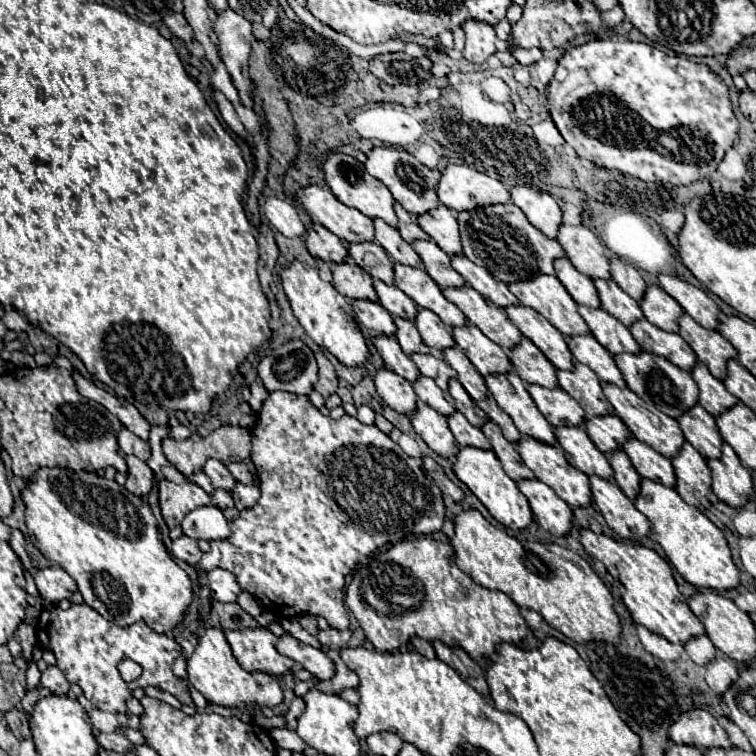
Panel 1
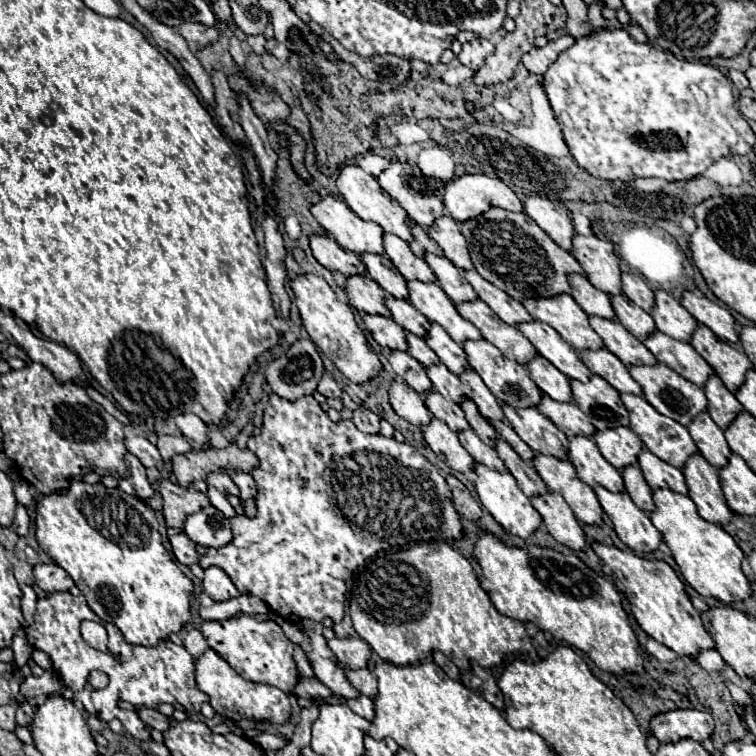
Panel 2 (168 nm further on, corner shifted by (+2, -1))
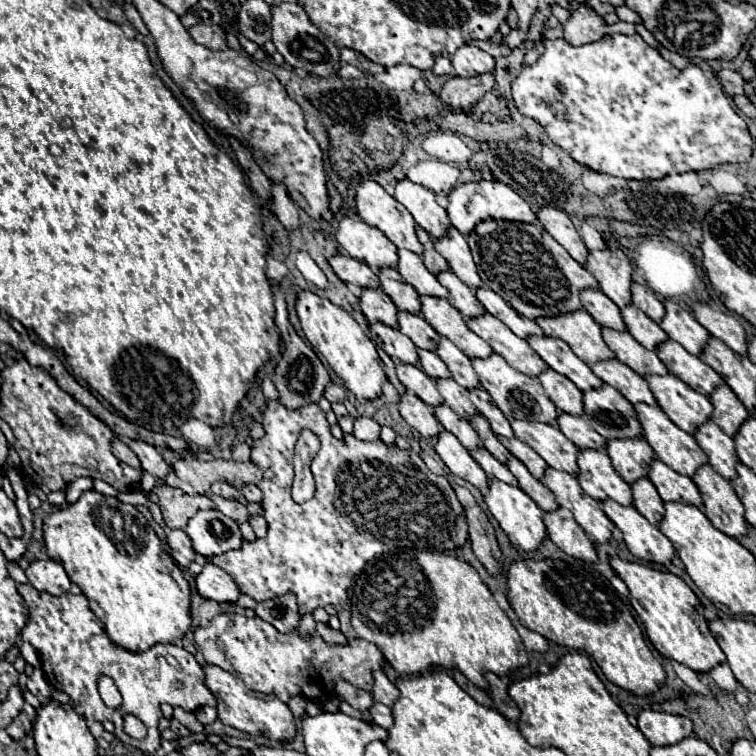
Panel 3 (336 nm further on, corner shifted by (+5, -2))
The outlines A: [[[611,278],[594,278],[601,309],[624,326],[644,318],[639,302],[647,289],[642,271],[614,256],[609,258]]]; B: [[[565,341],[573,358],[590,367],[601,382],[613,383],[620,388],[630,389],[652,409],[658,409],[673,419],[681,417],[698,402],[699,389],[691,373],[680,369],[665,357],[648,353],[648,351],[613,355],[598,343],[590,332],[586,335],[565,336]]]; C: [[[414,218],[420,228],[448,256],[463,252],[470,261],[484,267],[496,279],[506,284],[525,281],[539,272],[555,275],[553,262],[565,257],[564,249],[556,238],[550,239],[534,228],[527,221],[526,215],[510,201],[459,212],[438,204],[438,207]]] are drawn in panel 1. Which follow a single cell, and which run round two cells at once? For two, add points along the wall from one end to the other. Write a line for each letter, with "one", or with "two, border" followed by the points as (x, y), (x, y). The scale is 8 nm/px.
A: two, border (611, 277), (626, 293), (638, 302)
B: two, border (613, 355), (613, 360), (627, 387)
C: two, border (457, 212), (456, 220), (462, 251)

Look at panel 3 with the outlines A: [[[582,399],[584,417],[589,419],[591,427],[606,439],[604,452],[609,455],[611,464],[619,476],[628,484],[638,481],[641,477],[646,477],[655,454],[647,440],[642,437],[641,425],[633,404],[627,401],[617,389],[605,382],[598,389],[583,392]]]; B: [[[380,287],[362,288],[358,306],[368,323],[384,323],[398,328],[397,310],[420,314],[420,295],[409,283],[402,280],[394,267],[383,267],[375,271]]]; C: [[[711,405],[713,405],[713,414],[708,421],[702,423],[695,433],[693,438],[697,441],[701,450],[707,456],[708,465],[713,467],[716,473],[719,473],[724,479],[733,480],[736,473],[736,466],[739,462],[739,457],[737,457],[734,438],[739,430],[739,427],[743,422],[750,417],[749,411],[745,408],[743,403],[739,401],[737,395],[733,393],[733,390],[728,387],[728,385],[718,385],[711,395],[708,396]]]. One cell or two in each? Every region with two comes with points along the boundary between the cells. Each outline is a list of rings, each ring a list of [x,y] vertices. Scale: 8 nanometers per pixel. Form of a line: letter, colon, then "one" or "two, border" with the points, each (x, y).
A: two, border (641, 436), (610, 438), (606, 441)
B: two, border (380, 286), (390, 298), (398, 309)
C: two, border (710, 417), (726, 434), (733, 438)

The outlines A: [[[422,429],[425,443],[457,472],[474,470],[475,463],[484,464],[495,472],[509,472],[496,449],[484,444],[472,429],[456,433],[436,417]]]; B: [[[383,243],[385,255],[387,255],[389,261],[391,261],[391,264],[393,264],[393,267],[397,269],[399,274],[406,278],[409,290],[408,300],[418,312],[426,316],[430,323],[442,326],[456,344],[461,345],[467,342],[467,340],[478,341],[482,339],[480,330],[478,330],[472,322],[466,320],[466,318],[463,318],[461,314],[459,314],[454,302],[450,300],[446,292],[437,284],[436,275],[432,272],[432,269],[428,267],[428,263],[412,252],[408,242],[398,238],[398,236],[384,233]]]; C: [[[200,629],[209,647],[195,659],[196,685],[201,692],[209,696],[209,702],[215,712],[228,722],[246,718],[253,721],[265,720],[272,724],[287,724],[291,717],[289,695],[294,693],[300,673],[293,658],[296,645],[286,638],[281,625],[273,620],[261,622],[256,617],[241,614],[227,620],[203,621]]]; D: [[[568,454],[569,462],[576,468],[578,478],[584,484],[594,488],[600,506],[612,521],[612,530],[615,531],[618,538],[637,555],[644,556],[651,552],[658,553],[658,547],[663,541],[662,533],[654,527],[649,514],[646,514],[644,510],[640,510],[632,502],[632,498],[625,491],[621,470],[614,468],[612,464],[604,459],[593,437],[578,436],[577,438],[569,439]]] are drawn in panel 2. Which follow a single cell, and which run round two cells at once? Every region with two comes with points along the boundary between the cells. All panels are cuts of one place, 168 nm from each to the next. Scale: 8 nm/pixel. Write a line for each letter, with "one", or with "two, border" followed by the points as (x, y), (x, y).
A: two, border (457, 433), (459, 443), (475, 462)
B: two, border (407, 281), (418, 279), (420, 281), (436, 283)
C: two, border (209, 647), (245, 679), (270, 683), (279, 687), (288, 695)
D: two, border (594, 488), (601, 485), (609, 491), (624, 491)

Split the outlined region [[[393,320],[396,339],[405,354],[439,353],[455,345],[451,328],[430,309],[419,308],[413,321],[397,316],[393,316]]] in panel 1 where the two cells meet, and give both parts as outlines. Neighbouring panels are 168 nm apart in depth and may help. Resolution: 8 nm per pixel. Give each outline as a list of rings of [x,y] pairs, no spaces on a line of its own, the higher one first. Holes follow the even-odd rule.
[[[425,307],[419,308],[418,314],[415,314],[413,320],[422,341],[431,348],[432,351],[439,353],[442,349],[452,347],[455,341],[451,336],[451,328],[440,320],[440,317],[426,309]]]
[[[393,316],[393,320],[395,323],[396,339],[405,354],[431,353],[431,348],[422,341],[422,336],[420,336],[418,328],[413,321],[397,316]]]

